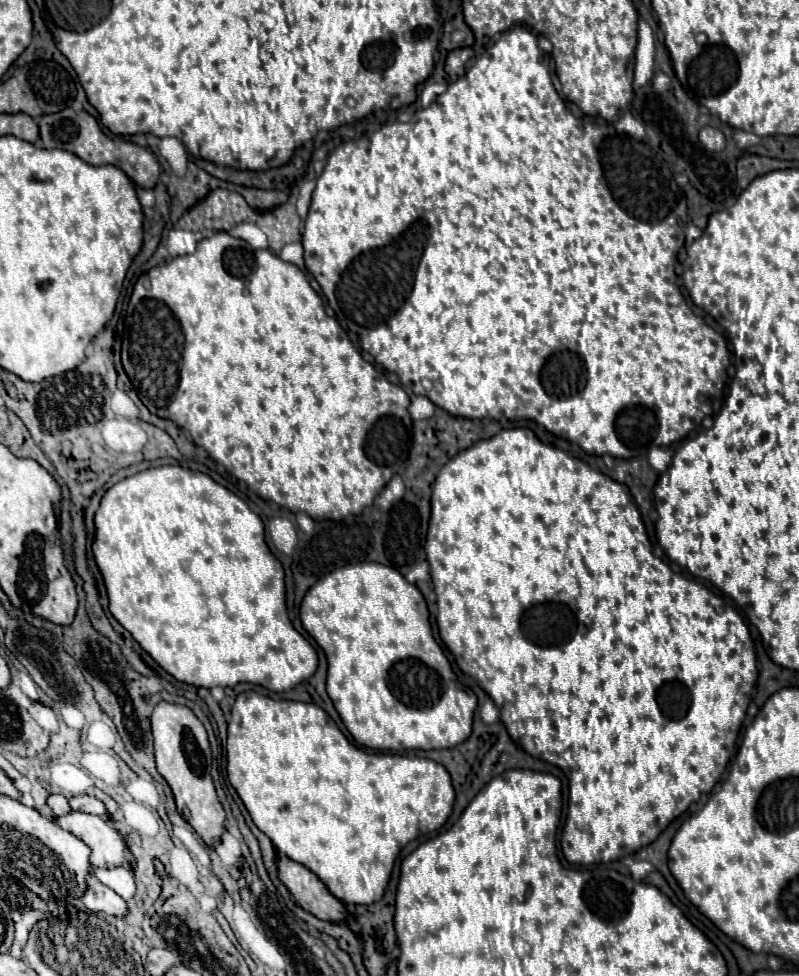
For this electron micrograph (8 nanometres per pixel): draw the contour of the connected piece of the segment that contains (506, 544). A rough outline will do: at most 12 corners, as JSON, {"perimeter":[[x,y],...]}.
{"perimeter":[[501,430],[437,474],[439,634],[565,768],[571,864],[731,760],[737,610],[627,486]]}

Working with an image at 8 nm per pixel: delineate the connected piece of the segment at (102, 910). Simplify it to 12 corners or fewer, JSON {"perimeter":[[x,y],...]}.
{"perimeter":[[89,878],[83,904],[95,914],[127,916],[127,902]]}

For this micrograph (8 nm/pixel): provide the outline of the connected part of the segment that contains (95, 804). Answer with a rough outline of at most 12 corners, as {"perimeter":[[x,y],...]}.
{"perimeter":[[73,796],[71,808],[77,812],[105,816],[107,808],[93,796]]}

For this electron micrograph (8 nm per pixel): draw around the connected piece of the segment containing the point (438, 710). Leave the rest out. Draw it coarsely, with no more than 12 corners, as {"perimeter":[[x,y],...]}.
{"perimeter":[[359,562],[305,594],[355,742],[455,748],[477,696],[419,588]]}

